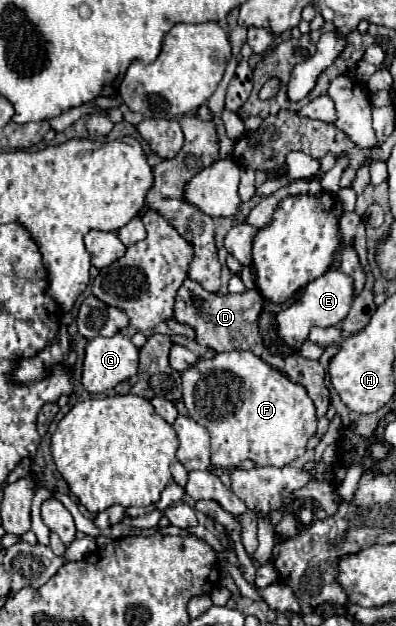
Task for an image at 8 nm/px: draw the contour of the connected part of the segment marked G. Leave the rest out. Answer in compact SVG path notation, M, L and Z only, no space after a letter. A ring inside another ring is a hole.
M95 337L85 349L83 387L89 393L105 393L137 373L139 351L129 337Z

